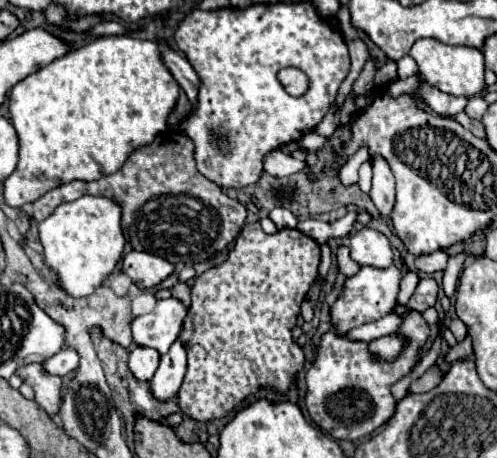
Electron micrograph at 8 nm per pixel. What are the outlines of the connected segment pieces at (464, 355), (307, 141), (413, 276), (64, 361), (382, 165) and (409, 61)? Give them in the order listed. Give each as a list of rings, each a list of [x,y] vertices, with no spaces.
[[[466,337],[464,341],[460,341],[456,347],[452,347],[446,355],[446,363],[454,363],[454,361],[460,361],[460,359],[468,359],[472,357],[472,341],[470,337]]]
[[[308,133],[308,135],[304,135],[304,137],[298,141],[298,145],[304,147],[304,149],[320,151],[320,149],[326,145],[326,139],[320,137],[320,135],[316,135],[316,133]]]
[[[408,271],[408,275],[406,275],[406,277],[402,279],[402,283],[400,283],[398,301],[408,301],[408,299],[412,297],[412,293],[414,293],[414,289],[416,289],[418,281],[420,281],[418,273],[416,273],[416,271]]]
[[[64,347],[64,349],[62,349],[60,353],[56,353],[52,359],[44,361],[44,367],[46,367],[48,373],[54,373],[54,375],[64,377],[64,375],[68,375],[70,371],[74,371],[74,369],[78,367],[78,363],[80,363],[80,355],[78,355],[74,349]]]
[[[374,155],[372,159],[372,189],[370,189],[370,197],[374,201],[374,205],[378,207],[378,211],[382,215],[390,215],[392,211],[392,203],[394,203],[394,177],[392,171],[388,167],[388,163],[384,161],[384,157]]]
[[[406,55],[404,59],[398,61],[398,75],[404,79],[404,77],[410,77],[410,75],[416,75],[418,73],[418,67],[416,67],[416,61]]]

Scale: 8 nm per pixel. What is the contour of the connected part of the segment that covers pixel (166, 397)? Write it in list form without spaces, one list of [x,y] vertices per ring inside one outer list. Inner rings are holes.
[[[176,341],[166,355],[160,357],[160,367],[150,381],[152,397],[158,401],[170,401],[176,397],[180,383],[186,373],[186,351],[180,341]]]

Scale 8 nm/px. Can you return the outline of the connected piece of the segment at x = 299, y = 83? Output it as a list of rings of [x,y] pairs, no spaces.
[[[288,67],[288,69],[282,69],[278,73],[278,79],[282,81],[282,85],[286,87],[286,91],[290,95],[304,95],[306,89],[308,89],[308,77],[300,71],[300,69],[294,69],[294,67]]]

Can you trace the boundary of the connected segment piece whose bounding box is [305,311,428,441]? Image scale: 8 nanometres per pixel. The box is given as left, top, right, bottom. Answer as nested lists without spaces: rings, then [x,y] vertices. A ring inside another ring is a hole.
[[[414,311],[406,315],[398,331],[402,335],[408,335],[410,343],[394,363],[376,363],[368,355],[368,343],[352,343],[346,339],[346,335],[336,335],[330,331],[322,337],[318,359],[305,373],[305,404],[310,419],[334,439],[354,441],[368,437],[392,417],[396,405],[390,387],[414,369],[418,353],[428,339],[428,325],[422,315]]]

